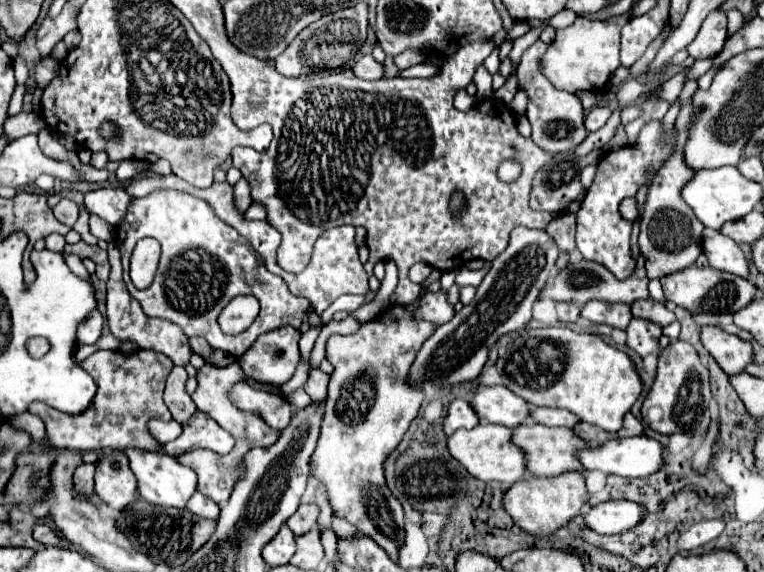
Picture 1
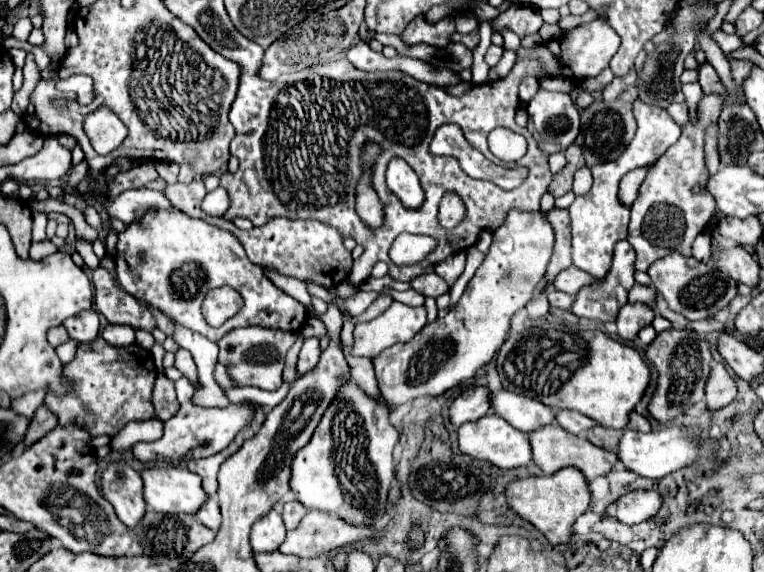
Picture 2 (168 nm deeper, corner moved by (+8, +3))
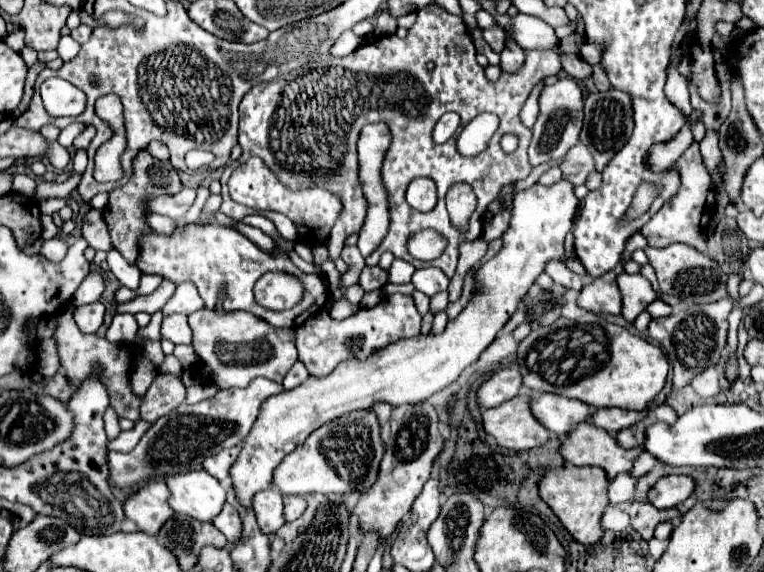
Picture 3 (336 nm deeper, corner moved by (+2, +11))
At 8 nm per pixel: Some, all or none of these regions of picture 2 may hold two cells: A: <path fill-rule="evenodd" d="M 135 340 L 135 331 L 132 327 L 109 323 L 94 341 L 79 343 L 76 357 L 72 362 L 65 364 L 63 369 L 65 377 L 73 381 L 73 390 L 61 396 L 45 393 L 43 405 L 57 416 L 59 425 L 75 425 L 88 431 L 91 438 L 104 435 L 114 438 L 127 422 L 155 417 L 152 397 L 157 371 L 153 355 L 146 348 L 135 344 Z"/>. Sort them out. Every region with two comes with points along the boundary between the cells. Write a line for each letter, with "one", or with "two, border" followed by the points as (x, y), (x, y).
A: two, border (101, 333), (112, 345), (125, 346), (134, 343)

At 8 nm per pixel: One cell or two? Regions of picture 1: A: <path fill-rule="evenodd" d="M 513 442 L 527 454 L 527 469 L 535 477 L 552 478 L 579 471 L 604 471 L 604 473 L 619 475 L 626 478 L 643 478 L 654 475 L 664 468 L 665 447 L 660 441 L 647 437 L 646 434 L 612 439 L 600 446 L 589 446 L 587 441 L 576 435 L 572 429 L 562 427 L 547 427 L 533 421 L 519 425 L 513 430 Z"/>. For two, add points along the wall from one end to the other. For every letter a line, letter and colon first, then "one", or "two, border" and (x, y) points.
A: two, border (589, 447), (581, 449), (576, 454), (577, 459), (586, 470)

